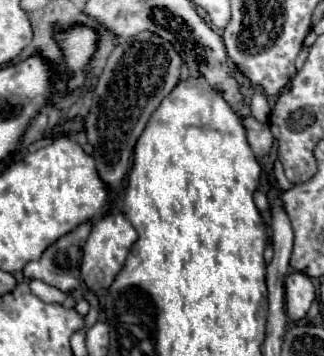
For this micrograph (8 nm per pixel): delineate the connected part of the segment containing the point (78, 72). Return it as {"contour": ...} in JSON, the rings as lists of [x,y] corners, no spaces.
{"contour":[[[75,26],[69,32],[57,34],[57,40],[65,54],[67,70],[71,74],[69,90],[73,90],[85,82],[89,60],[97,48],[97,34],[87,26]]]}

